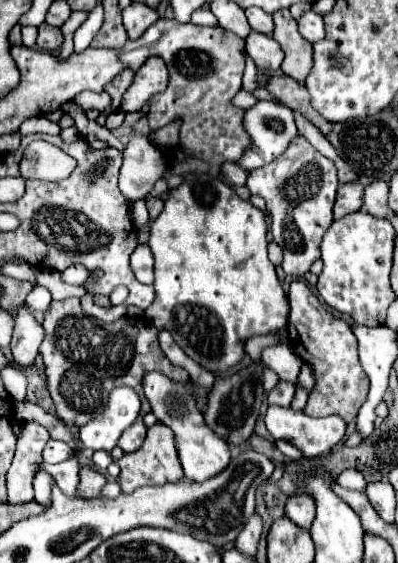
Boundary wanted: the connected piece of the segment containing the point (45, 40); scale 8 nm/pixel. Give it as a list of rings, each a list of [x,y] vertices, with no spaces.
[[[43,22],[43,24],[39,26],[39,36],[37,36],[37,46],[39,46],[39,50],[57,52],[57,50],[61,48],[61,44],[63,44],[61,28]]]

